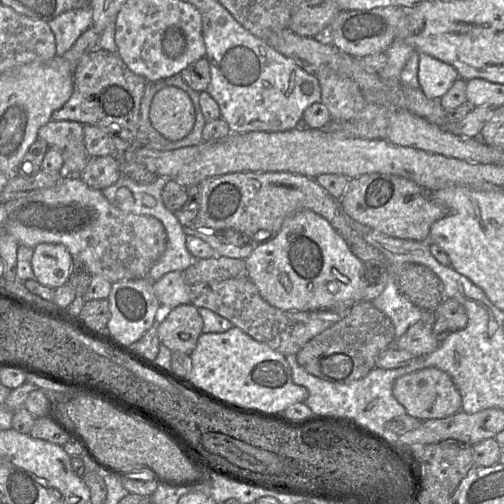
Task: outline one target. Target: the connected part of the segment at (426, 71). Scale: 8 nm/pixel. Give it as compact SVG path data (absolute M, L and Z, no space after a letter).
M419 53L417 77L419 89L434 101L438 101L460 78L453 66L424 53Z

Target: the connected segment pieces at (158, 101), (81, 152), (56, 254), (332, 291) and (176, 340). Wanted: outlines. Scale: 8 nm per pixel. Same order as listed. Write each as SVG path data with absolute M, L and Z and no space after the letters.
M168 86L158 91L151 102L149 119L154 129L170 141L186 137L195 124L195 109L189 95Z
M50 120L39 128L37 136L48 146L59 149L63 158L63 175L79 176L89 158L84 145L83 124Z
M40 243L34 247L31 267L35 280L56 289L68 281L72 257L67 249L56 243Z
M302 210L288 217L272 239L255 244L245 259L247 277L271 306L292 311L347 311L360 302L360 271L363 262L349 249L342 236L322 216Z
M188 303L171 309L157 331L160 344L171 352L190 355L202 334L203 320L197 307Z

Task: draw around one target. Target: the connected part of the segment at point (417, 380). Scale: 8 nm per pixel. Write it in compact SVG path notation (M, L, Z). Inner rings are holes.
M429 367L405 374L393 384L393 395L407 414L422 421L442 419L461 410L462 398L451 377L444 371Z

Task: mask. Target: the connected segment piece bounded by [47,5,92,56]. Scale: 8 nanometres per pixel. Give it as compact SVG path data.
M84 5L62 12L47 23L55 36L56 55L63 56L80 35L92 27L92 10L89 5Z

